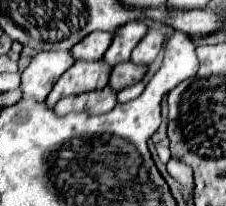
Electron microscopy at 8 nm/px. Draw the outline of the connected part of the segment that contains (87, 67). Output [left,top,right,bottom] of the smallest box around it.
[45,61,111,109]

